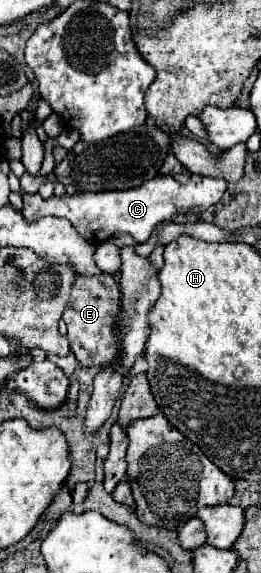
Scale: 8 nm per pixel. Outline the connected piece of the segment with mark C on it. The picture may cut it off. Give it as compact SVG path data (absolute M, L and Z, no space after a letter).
M169 175L165 177L153 177L151 181L145 181L137 189L125 189L125 191L101 191L101 193L75 193L75 195L63 195L63 197L49 197L43 199L39 193L35 195L23 195L23 209L21 215L33 223L47 215L65 217L73 223L77 233L87 239L89 243L103 241L111 237L113 233L131 233L139 243L145 243L151 237L151 231L157 223L169 221L175 213L187 213L193 209L193 213L201 213L207 207L215 205L227 189L225 179L205 177L205 175L191 175L191 179L181 185Z

